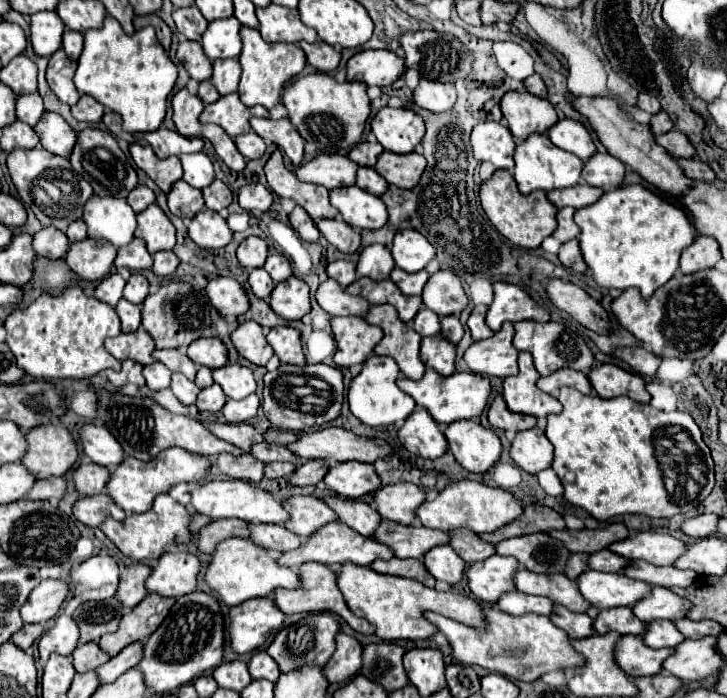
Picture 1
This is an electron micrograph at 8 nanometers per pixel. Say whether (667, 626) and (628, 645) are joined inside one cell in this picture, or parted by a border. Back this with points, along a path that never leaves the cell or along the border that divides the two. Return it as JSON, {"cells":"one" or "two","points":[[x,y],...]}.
{"cells":"two","points":[[642,635],[642,639],[645,641],[645,644],[647,644],[647,646],[656,649],[674,649]]}

